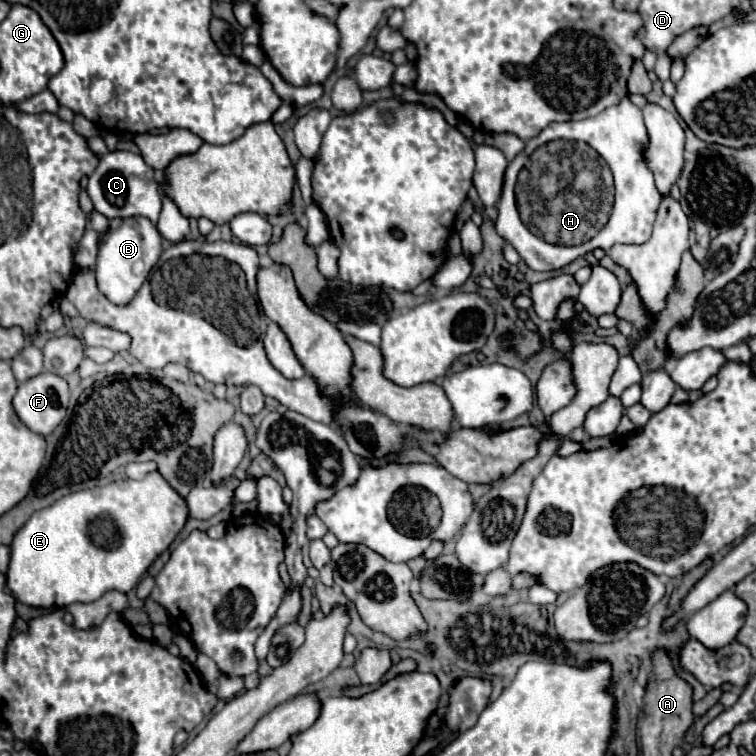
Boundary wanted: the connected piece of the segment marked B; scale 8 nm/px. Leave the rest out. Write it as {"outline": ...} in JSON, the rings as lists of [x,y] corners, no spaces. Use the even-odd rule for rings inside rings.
{"outline":[[[128,217],[128,219],[110,219],[104,233],[100,233],[98,259],[94,267],[98,289],[114,305],[128,305],[146,281],[150,269],[158,263],[162,253],[162,237],[158,229],[146,217]]]}

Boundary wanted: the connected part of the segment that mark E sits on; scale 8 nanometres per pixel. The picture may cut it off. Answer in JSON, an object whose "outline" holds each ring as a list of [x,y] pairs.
{"outline":[[[152,471],[148,473],[144,479],[140,481],[134,481],[134,479],[124,479],[124,481],[114,481],[114,483],[108,483],[104,487],[92,487],[92,489],[86,489],[86,491],[76,491],[74,495],[66,495],[66,499],[58,499],[58,503],[52,503],[50,507],[44,507],[40,511],[34,511],[32,517],[24,523],[24,527],[14,535],[14,541],[12,541],[12,557],[10,557],[10,567],[8,567],[8,573],[6,573],[6,587],[12,591],[12,595],[22,601],[24,605],[30,605],[30,607],[42,607],[42,609],[62,609],[70,603],[92,603],[96,599],[100,599],[106,591],[122,591],[122,593],[128,593],[130,589],[134,589],[142,575],[146,573],[146,569],[154,563],[154,559],[166,551],[170,547],[170,543],[176,539],[176,535],[182,531],[184,523],[188,519],[188,507],[186,507],[186,501],[184,497],[180,497],[164,479],[158,471]]]}

